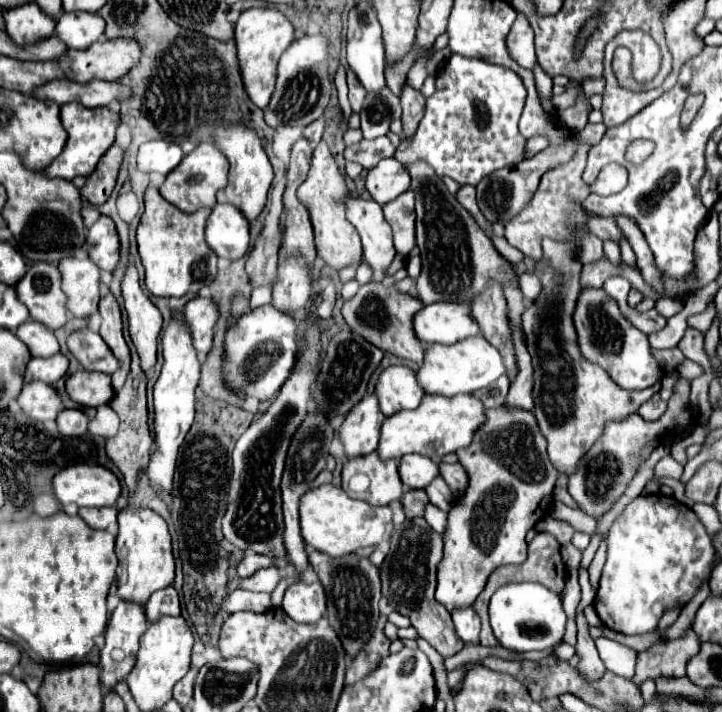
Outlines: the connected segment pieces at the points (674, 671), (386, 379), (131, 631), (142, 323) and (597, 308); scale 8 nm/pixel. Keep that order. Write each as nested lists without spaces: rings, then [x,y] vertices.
[[[690,629],[682,639],[664,641],[646,653],[638,653],[636,675],[632,681],[640,687],[646,679],[656,681],[658,677],[684,677],[686,663],[698,653],[698,647],[700,641]]]
[[[390,365],[376,381],[376,397],[380,411],[388,417],[400,409],[414,409],[422,399],[424,391],[418,387],[416,375],[404,365]]]
[[[120,601],[118,607],[114,609],[110,621],[108,621],[108,627],[106,627],[106,643],[100,651],[100,679],[102,679],[102,685],[106,687],[106,691],[114,691],[116,683],[124,681],[128,677],[128,673],[132,671],[134,663],[136,663],[136,653],[138,653],[138,641],[140,637],[144,635],[148,627],[148,619],[144,615],[144,609],[136,603],[126,603],[126,601]]]
[[[128,265],[126,277],[122,281],[124,307],[128,311],[128,329],[132,343],[140,355],[142,371],[148,371],[156,365],[158,353],[158,335],[162,331],[162,315],[150,297],[140,289],[138,273],[134,265]]]
[[[602,289],[580,293],[574,311],[574,327],[582,357],[598,363],[622,389],[646,389],[660,379],[662,373],[658,371],[658,363],[650,353],[648,337],[622,317],[614,299],[610,299]]]

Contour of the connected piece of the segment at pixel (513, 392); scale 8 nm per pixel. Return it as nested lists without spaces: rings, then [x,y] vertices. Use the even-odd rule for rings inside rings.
[[[512,327],[512,337],[514,337],[514,347],[516,347],[516,359],[518,359],[518,375],[516,375],[514,383],[510,385],[506,405],[532,411],[534,409],[534,401],[532,401],[532,385],[534,385],[532,361],[530,361],[530,355],[526,351],[526,345],[524,345],[520,333],[514,327]]]

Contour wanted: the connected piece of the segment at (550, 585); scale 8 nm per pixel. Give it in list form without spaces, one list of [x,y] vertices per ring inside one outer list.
[[[546,531],[538,533],[530,545],[528,545],[528,559],[522,563],[522,565],[504,565],[504,567],[498,567],[492,571],[492,575],[488,577],[488,583],[484,587],[484,591],[478,595],[478,599],[474,601],[474,609],[478,611],[480,615],[480,621],[482,621],[482,633],[480,633],[480,643],[482,645],[488,645],[488,647],[496,647],[498,641],[494,641],[494,633],[492,633],[492,627],[490,627],[490,621],[488,621],[488,601],[492,597],[492,593],[500,587],[500,585],[506,585],[506,583],[520,583],[520,581],[534,581],[534,579],[544,579],[544,587],[554,591],[554,593],[562,593],[564,589],[564,581],[566,581],[566,567],[562,563],[562,557],[560,557],[560,543]]]

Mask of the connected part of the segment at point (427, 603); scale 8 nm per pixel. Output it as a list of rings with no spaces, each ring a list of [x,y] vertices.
[[[424,517],[406,519],[398,525],[390,537],[390,551],[382,565],[382,595],[394,603],[394,609],[412,619],[412,625],[442,657],[456,655],[464,643],[454,635],[452,617],[434,599],[436,589],[436,567],[442,559],[442,537],[426,523]]]

